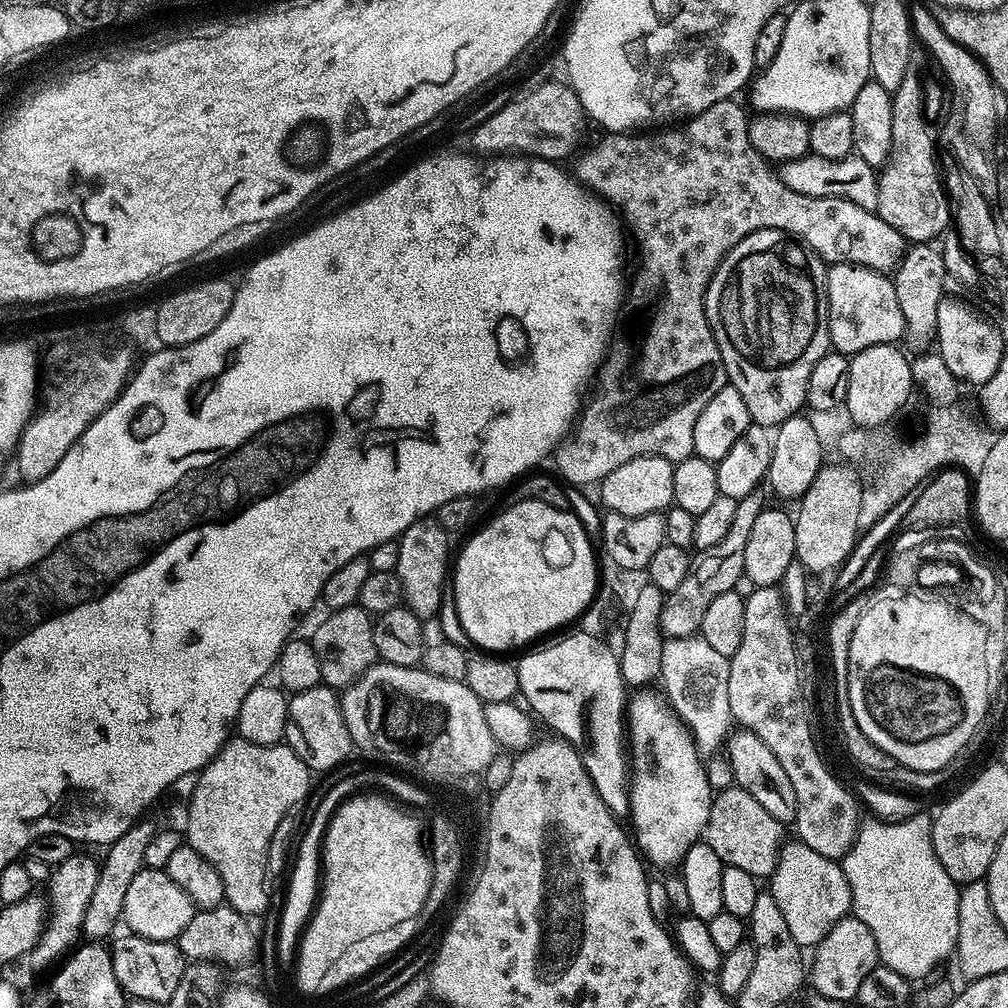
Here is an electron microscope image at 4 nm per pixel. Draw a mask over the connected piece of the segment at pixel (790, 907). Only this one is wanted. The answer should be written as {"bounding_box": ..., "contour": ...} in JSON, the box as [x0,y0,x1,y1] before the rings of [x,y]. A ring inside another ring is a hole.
{"bounding_box":[770,838,852,950],"contour":[[[799,838],[790,840],[781,847],[780,857],[776,859],[776,869],[770,877],[770,891],[774,902],[778,902],[778,910],[782,910],[782,918],[786,918],[786,927],[794,937],[794,942],[798,942],[801,949],[812,950],[834,924],[852,912],[852,895],[843,867],[837,861],[818,854],[818,850],[810,850],[810,846],[806,846]]]}

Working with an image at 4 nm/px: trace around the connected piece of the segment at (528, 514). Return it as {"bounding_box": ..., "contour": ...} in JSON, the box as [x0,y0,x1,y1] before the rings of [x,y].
{"bounding_box":[450,499,598,654],"contour":[[[517,499],[515,503],[516,504],[510,505],[509,508],[505,510],[505,512],[498,513],[497,516],[494,517],[493,520],[490,521],[489,524],[481,530],[481,532],[473,531],[471,535],[467,537],[467,539],[469,538],[469,540],[465,542],[464,549],[462,549],[460,552],[460,557],[458,557],[457,560],[455,557],[454,571],[451,573],[450,576],[450,592],[451,595],[452,592],[454,595],[456,595],[456,616],[458,619],[460,619],[461,630],[464,631],[465,634],[468,635],[474,643],[476,643],[475,647],[477,649],[483,650],[485,652],[491,652],[493,654],[507,653],[507,648],[521,647],[520,649],[523,649],[525,646],[528,646],[523,646],[523,644],[528,644],[531,642],[531,640],[536,640],[539,638],[539,636],[544,636],[547,634],[547,632],[552,632],[555,630],[555,628],[560,628],[563,626],[563,624],[570,623],[572,619],[573,621],[575,621],[577,618],[582,617],[584,615],[584,612],[587,611],[589,604],[593,601],[593,597],[596,595],[598,587],[598,566],[596,568],[596,556],[594,553],[592,553],[592,548],[594,548],[593,541],[589,540],[588,535],[586,534],[586,530],[583,528],[583,526],[580,525],[580,523],[578,522],[578,518],[573,514],[573,512],[567,511],[562,508],[555,508],[554,506],[546,506],[546,502],[538,502],[537,500]]]}

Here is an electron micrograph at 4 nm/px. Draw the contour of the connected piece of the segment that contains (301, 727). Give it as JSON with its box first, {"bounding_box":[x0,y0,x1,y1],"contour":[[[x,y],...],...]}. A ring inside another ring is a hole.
{"bounding_box":[284,686,354,773],"contour":[[[327,686],[295,693],[288,702],[284,740],[313,773],[328,772],[331,768],[338,767],[354,752],[350,730],[346,730],[346,722],[342,718],[340,696]]]}

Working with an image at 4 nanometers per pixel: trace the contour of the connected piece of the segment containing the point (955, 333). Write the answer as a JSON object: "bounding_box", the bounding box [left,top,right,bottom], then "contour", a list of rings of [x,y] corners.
{"bounding_box":[936,294,1006,386],"contour":[[[946,294],[939,300],[936,327],[936,350],[957,380],[979,386],[997,370],[1006,344],[999,328],[984,318],[966,301]]]}

